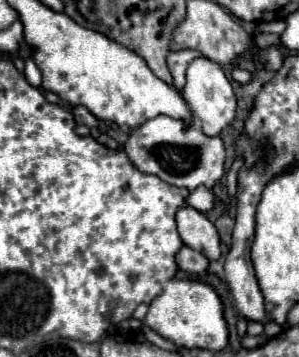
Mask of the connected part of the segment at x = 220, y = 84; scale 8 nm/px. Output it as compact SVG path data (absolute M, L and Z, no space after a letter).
M198 57L190 63L188 71L186 71L186 85L182 89L182 97L186 99L186 103L190 105L192 113L200 119L202 123L202 131L206 135L220 135L220 131L224 127L228 127L234 117L236 117L236 95L234 89L228 81L228 77L224 75L224 69L206 59L206 57Z

